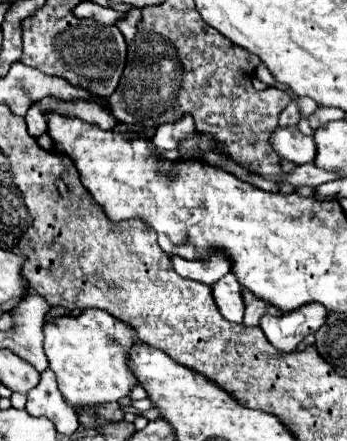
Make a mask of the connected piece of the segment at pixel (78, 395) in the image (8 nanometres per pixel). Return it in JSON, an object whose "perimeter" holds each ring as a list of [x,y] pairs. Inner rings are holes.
{"perimeter":[[[87,309],[79,317],[57,317],[57,319],[51,319],[43,327],[43,335],[45,335],[43,349],[45,349],[45,355],[49,359],[49,369],[55,373],[57,385],[61,389],[61,395],[65,397],[65,401],[69,405],[85,407],[85,405],[113,403],[113,401],[119,401],[121,397],[127,397],[131,387],[137,383],[133,373],[129,373],[129,367],[127,367],[129,349],[131,349],[133,343],[137,343],[135,333],[133,333],[131,327],[123,325],[123,321],[115,319],[107,311]]]}

